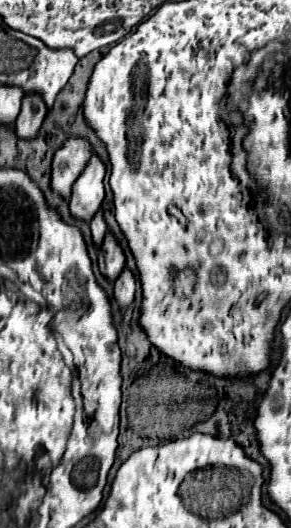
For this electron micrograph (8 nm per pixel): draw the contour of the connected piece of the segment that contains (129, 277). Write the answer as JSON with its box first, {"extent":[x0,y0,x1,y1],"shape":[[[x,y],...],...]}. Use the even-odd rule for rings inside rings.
{"extent":[113,268,135,310],"shape":[[[127,268],[117,278],[117,282],[113,286],[113,294],[115,294],[115,300],[117,300],[117,304],[119,304],[121,310],[125,310],[125,308],[131,306],[133,294],[135,294],[135,278],[133,278],[133,274]]]}

